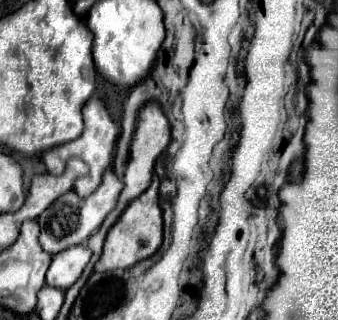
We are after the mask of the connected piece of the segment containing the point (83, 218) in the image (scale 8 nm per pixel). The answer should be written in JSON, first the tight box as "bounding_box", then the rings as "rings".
{"bounding_box":[38,169,122,253],"rings":[[[112,169],[104,171],[102,175],[102,183],[100,187],[84,197],[80,201],[80,197],[74,193],[74,191],[68,191],[66,195],[62,195],[60,199],[56,199],[44,213],[38,215],[38,225],[40,225],[40,245],[46,253],[58,253],[58,251],[64,251],[68,247],[74,247],[74,245],[82,245],[88,241],[88,237],[92,233],[98,231],[100,223],[106,219],[106,215],[112,211],[112,207],[116,207],[116,199],[122,191],[122,181],[116,177],[116,173]]]}

